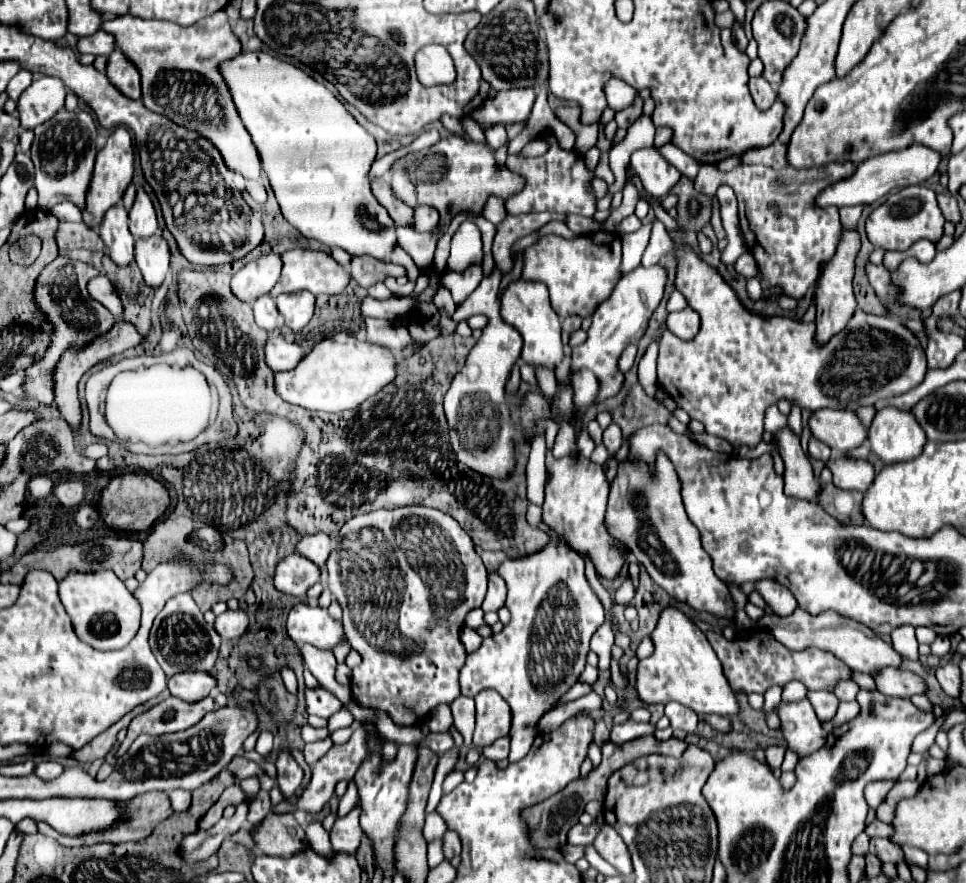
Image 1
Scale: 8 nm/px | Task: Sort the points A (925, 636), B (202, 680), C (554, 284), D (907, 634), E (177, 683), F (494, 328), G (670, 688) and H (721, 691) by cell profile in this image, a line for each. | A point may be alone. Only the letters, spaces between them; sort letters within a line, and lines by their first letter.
A
B E
C
D
F
G H

